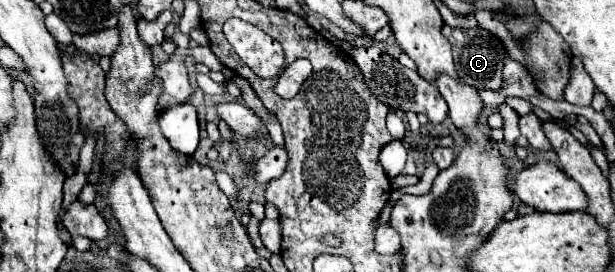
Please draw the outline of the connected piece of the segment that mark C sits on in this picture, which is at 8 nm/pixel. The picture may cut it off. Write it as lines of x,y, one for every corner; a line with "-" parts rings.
443,26
443,36
451,42
453,46
453,60
457,66
457,74
459,78
481,90
493,90
499,92
503,86
503,60
505,60
505,46
503,42
499,42
491,32
483,30
483,28
471,28
471,30
463,30
463,28
451,28
451,26

